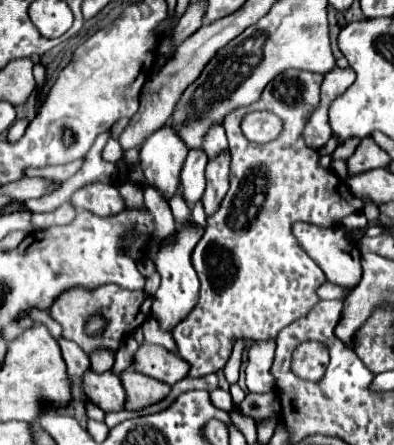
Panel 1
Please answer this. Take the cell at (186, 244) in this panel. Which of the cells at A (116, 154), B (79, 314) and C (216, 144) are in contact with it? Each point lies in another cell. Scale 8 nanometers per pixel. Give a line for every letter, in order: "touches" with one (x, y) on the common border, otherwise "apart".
A: apart
B: touches (150, 305)
C: apart

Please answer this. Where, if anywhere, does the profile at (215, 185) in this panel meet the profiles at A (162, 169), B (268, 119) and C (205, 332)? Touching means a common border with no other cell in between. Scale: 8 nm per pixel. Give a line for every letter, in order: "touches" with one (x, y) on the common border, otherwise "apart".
A: apart
B: apart
C: touches (228, 183)

